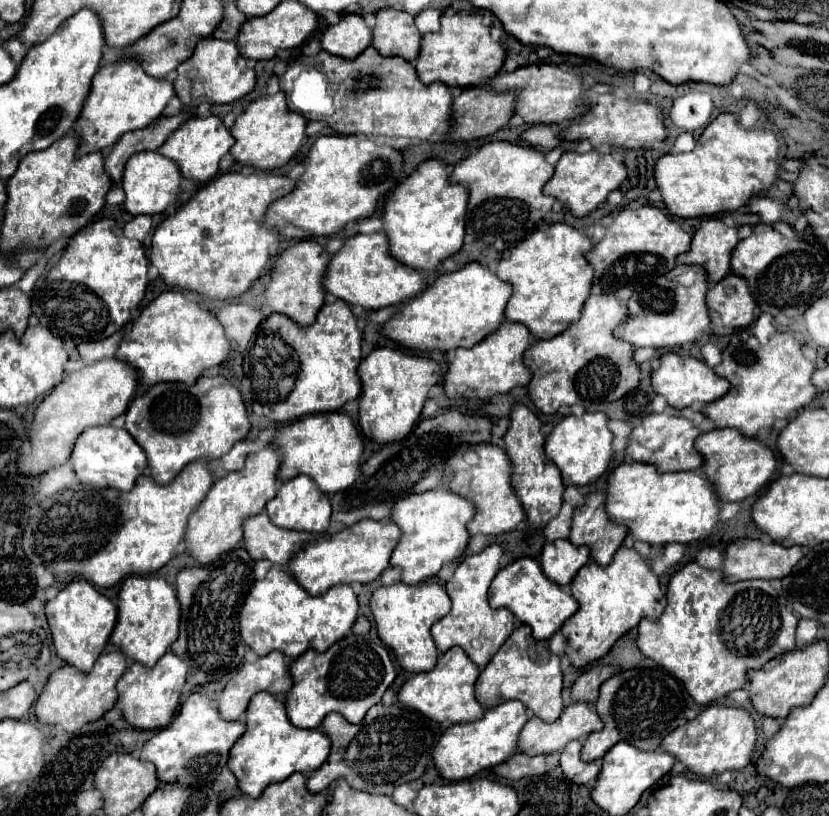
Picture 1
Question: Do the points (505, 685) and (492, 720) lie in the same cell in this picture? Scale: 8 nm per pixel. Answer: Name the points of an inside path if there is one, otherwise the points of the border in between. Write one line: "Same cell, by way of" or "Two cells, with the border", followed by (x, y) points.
Two cells, with the border (486, 709), (494, 708), (495, 706), (502, 704), (503, 702), (518, 700), (528, 708), (530, 714)

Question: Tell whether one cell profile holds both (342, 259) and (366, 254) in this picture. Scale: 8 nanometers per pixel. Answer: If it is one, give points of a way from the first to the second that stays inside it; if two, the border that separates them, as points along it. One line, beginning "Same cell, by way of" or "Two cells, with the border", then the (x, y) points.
Same cell, by way of (361, 260)

